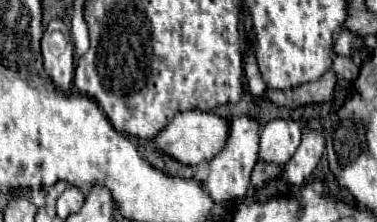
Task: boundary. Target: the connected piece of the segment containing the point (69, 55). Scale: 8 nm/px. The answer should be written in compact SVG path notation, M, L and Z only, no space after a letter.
M56 18L46 26L42 36L42 56L52 82L60 90L70 92L74 78L74 40L70 26L64 20Z

